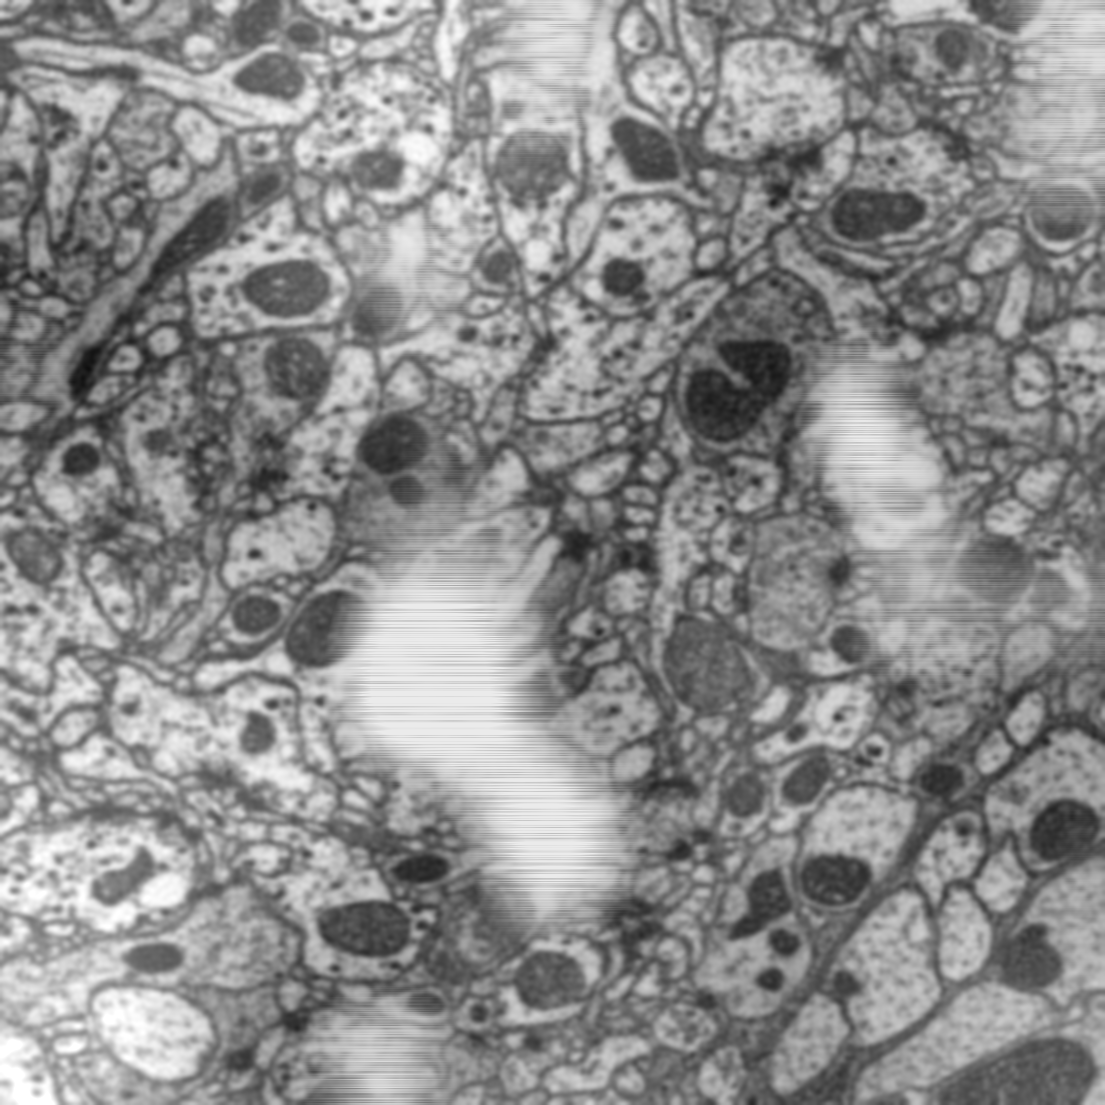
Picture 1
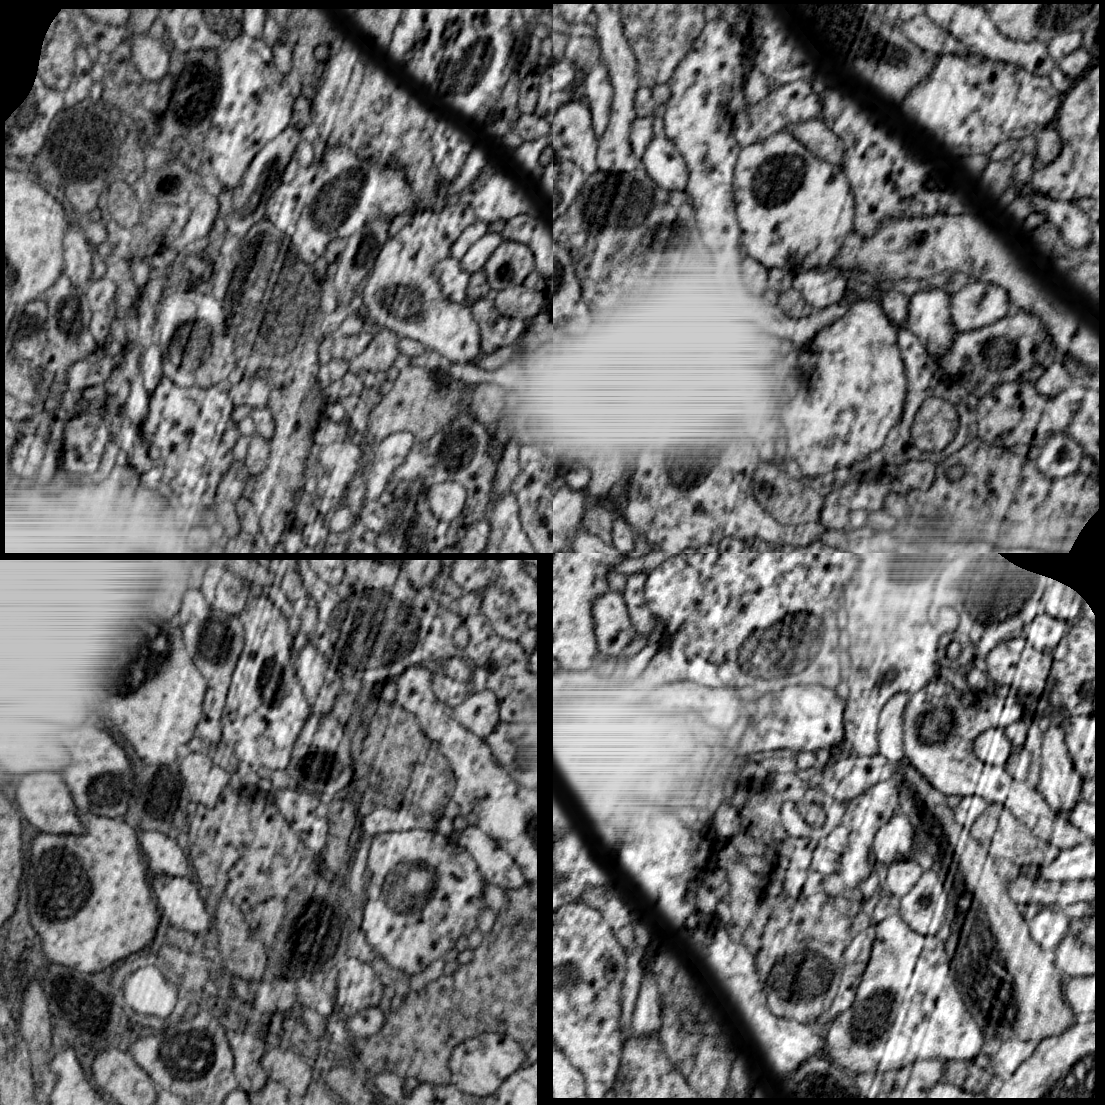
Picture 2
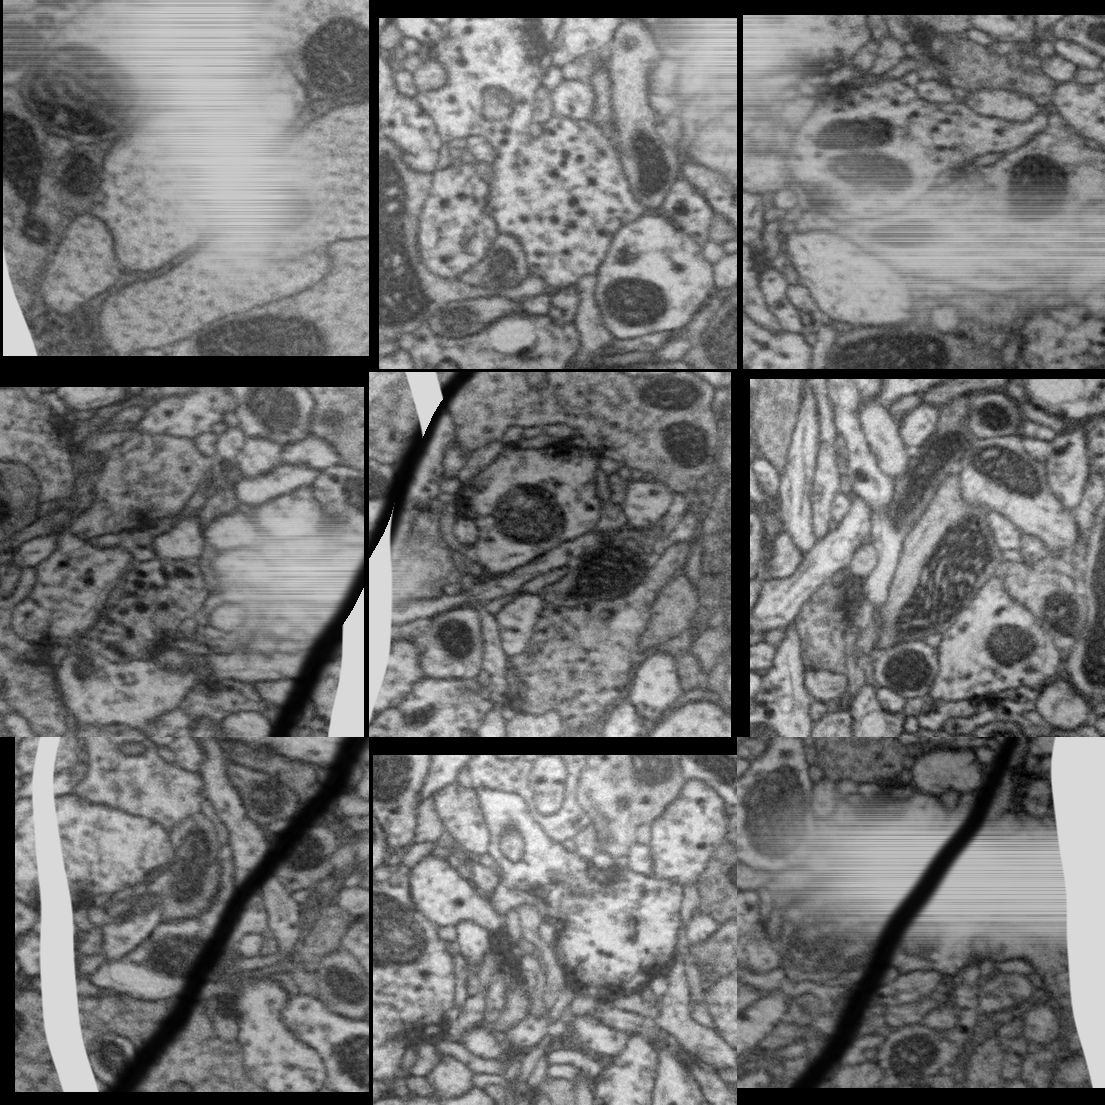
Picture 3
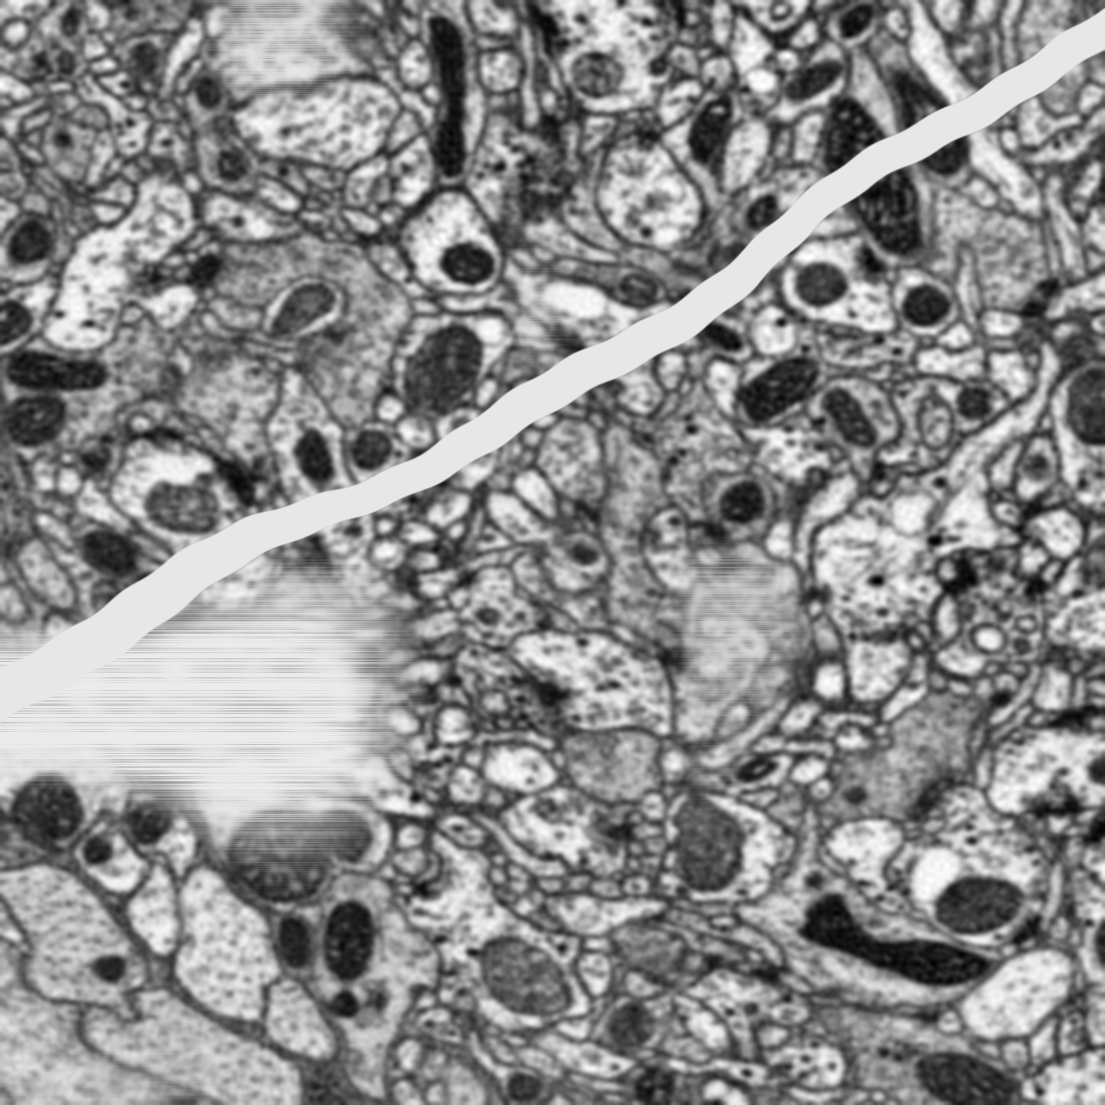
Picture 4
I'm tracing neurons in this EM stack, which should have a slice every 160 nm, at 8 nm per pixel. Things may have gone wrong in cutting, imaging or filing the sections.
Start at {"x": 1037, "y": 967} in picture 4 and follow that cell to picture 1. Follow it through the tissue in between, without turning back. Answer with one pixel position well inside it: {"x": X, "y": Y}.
{"x": 164, "y": 1038}

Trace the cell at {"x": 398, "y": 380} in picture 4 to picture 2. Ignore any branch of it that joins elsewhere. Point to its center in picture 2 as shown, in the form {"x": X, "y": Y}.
{"x": 667, "y": 167}

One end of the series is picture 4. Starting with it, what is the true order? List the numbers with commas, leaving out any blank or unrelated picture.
4, 3, 2, 1

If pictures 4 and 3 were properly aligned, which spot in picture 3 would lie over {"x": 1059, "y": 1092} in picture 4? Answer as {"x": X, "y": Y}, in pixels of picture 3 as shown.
{"x": 790, "y": 362}

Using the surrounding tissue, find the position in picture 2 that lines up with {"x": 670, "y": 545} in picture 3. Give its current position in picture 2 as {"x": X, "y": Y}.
{"x": 311, "y": 995}

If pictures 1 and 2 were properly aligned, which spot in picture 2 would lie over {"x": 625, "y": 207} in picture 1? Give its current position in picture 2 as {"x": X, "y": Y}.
{"x": 841, "y": 209}

